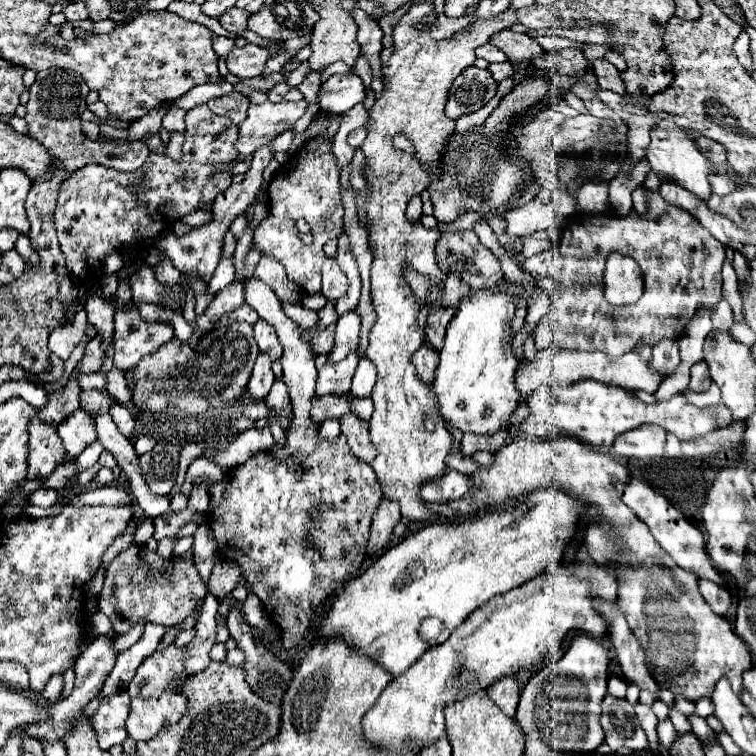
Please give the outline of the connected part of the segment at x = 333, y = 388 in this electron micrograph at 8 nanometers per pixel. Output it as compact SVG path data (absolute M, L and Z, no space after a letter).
M356 349L338 363L326 363L318 369L318 383L316 383L316 395L328 395L328 393L348 393L352 375L358 365L358 353Z

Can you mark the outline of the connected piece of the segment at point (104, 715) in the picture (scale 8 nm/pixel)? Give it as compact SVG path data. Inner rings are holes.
M128 691L116 693L112 697L104 697L98 711L92 715L92 723L98 735L98 743L102 749L110 749L112 745L122 745L128 737L126 719L130 715L130 695Z

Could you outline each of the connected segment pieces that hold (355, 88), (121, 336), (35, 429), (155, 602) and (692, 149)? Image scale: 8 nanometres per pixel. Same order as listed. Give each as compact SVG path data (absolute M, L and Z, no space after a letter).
M354 73L334 75L326 83L322 83L318 91L320 109L332 115L340 115L360 101L364 101L364 85L362 79Z
M134 303L116 311L114 324L114 364L123 372L134 368L138 359L154 353L174 337L172 325L164 321L142 319Z
M38 415L28 425L28 479L40 479L50 475L64 457L64 445L56 433L56 427L44 423Z
M130 545L106 569L104 591L98 597L98 609L108 615L116 633L128 633L134 625L142 623L162 623L174 625L184 621L206 595L206 585L202 583L194 561L190 563L184 557L162 559L156 551L146 549L144 545Z
M660 121L658 125L654 125L650 129L650 137L652 137L652 141L646 147L646 159L652 167L652 171L656 171L662 177L672 179L674 183L688 189L696 197L708 201L712 195L712 185L710 185L708 177L714 175L714 169L712 169L712 161L700 151L694 133L690 129L674 125L670 121Z

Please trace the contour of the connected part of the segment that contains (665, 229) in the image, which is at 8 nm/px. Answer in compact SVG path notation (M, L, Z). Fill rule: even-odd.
M652 197L650 207L662 207L662 209L660 209L660 213L656 213L654 217L652 217L652 215L640 217L640 215L636 215L636 213L630 213L630 215L626 215L626 217L618 217L618 215L607 215L604 213L599 216L584 218L579 224L570 227L573 240L570 242L563 241L564 246L568 246L569 248L560 248L559 242L558 248L562 260L559 261L559 266L554 266L554 270L552 270L550 277L553 279L556 289L559 291L563 289L571 289L574 286L574 317L568 319L568 315L556 315L556 313L552 313L552 311L546 313L546 319L542 319L542 321L534 327L534 341L536 341L538 349L546 349L546 347L570 347L570 349L602 351L602 353L628 353L628 351L634 347L634 343L636 343L638 339L642 339L642 331L650 331L650 327L658 327L658 331L662 331L662 337L670 337L670 335L678 335L678 337L680 337L682 331L684 331L684 327L686 327L686 323L692 319L692 315L694 315L700 307L704 307L704 305L716 305L716 303L722 299L722 277L720 277L720 267L722 267L722 263L724 263L724 259L726 259L726 255L724 255L724 245L722 245L720 241L716 241L716 239L714 239L714 237L712 237L712 235L710 235L710 233L700 225L700 221L698 221L694 215L690 215L688 211L684 211L682 207L668 205L668 203L666 203L664 199L660 199L660 197L656 197L656 199ZM614 251L620 251L620 253L630 255L630 257L632 257L632 259L642 267L642 275L644 275L644 293L642 293L642 299L640 299L638 303L634 303L634 305L612 307L612 305L608 305L608 303L602 303L602 301L606 301L606 299L604 299L604 287L602 287L603 273L606 260Z

